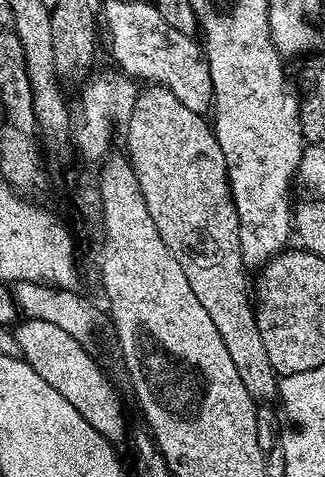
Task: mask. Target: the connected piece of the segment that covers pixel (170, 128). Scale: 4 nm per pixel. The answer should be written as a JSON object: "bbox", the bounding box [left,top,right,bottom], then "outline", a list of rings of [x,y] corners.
{"bbox":[125,83,279,403],"outline":[[[151,83],[140,88],[133,103],[133,111],[125,122],[125,129],[125,156],[137,175],[145,207],[149,207],[149,215],[153,215],[157,235],[161,235],[165,247],[173,251],[173,259],[181,263],[181,271],[185,271],[185,279],[189,279],[193,295],[197,295],[201,307],[205,307],[209,319],[213,319],[213,324],[216,325],[225,347],[229,350],[229,359],[233,359],[237,375],[241,375],[241,383],[245,383],[245,391],[249,391],[249,395],[257,403],[274,402],[279,392],[279,377],[273,363],[269,363],[261,331],[257,331],[255,307],[249,285],[247,289],[249,269],[244,265],[241,255],[237,207],[233,203],[225,155],[221,155],[221,143],[217,143],[212,122],[204,114],[189,111],[189,107],[185,107],[185,103],[181,103],[181,99],[173,95],[173,91],[169,91],[163,85]]]}

